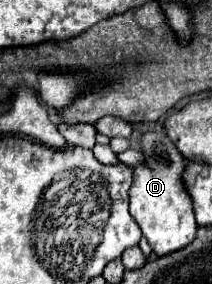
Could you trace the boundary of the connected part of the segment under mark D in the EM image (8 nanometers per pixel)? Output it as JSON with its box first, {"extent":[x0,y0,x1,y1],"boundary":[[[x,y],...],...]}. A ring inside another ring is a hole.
{"extent":[130,131,196,255],"boundary":[[[146,131],[140,139],[140,149],[144,155],[144,163],[132,167],[132,187],[130,187],[130,213],[134,221],[140,225],[142,235],[148,239],[152,245],[152,251],[156,255],[168,255],[172,251],[178,251],[186,247],[194,235],[196,235],[196,219],[194,219],[194,209],[190,203],[190,193],[186,191],[186,183],[182,183],[182,171],[186,169],[186,159],[182,153],[174,147],[166,131]]]}

